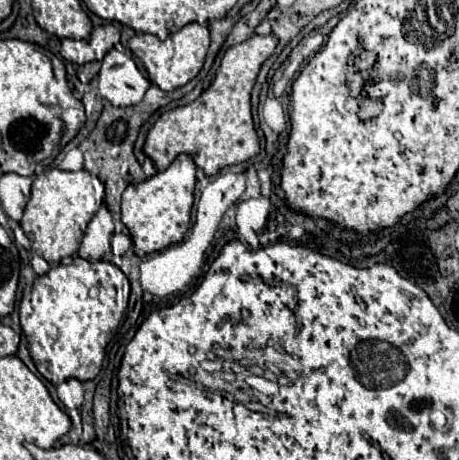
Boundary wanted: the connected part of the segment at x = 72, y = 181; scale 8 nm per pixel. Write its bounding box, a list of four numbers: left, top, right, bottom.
[20,168,104,264]

